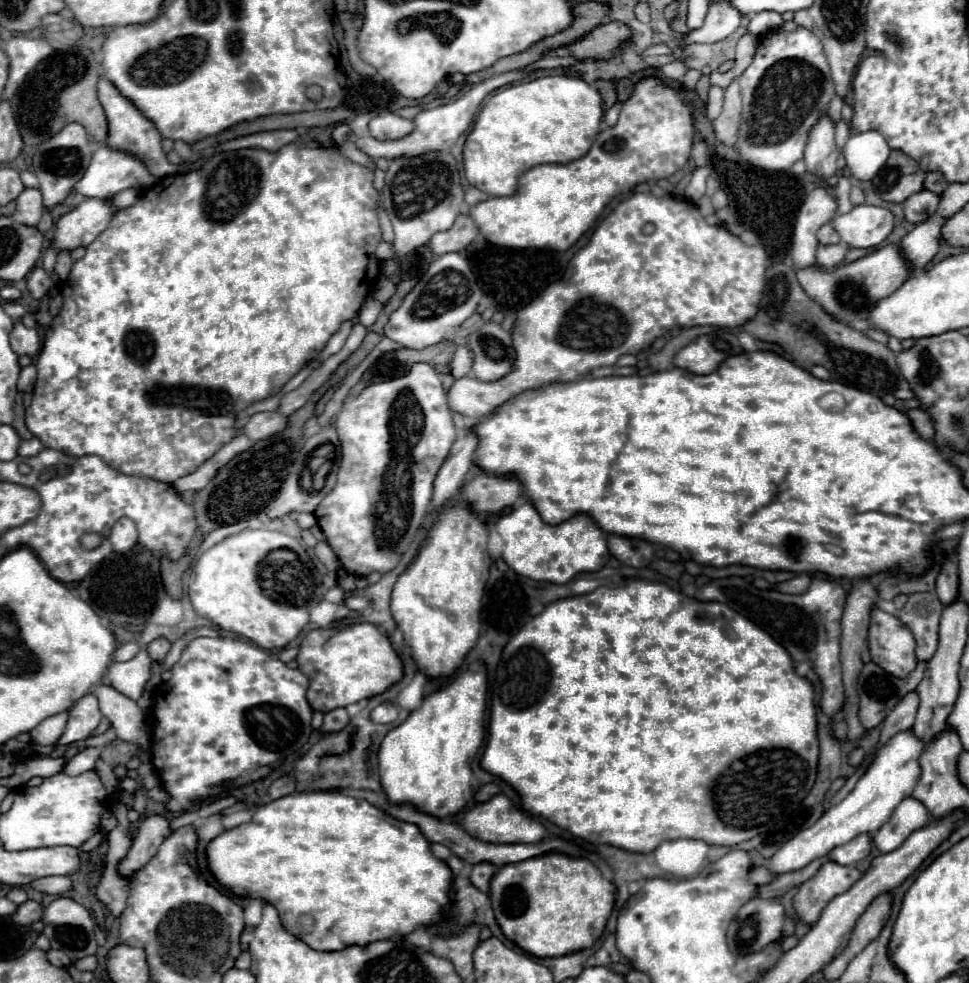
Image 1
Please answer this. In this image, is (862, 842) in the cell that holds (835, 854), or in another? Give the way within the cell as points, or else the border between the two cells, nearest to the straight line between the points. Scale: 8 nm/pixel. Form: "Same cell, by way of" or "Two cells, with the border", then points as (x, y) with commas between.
Same cell, by way of (852, 856)

